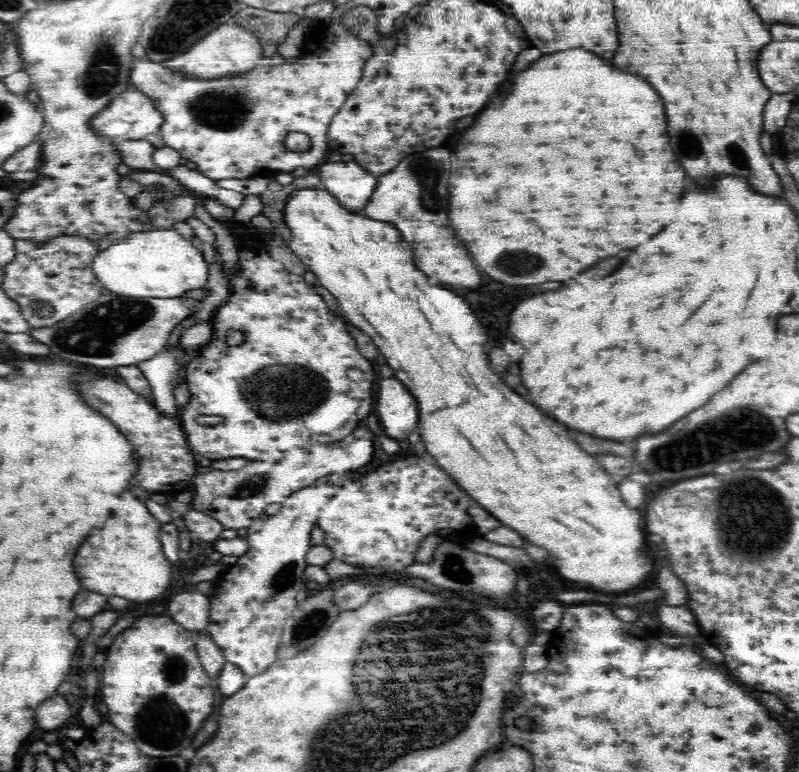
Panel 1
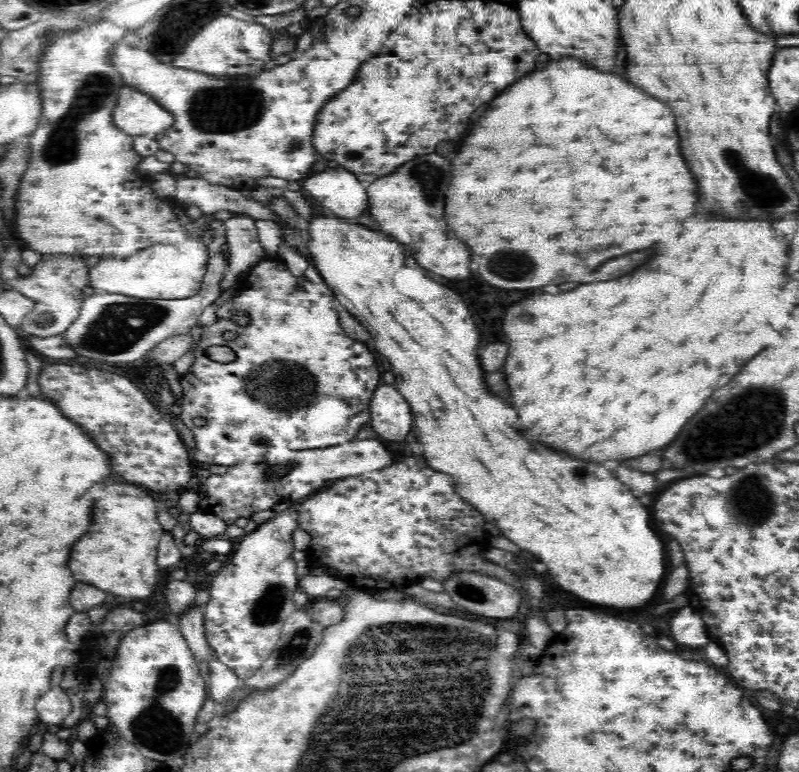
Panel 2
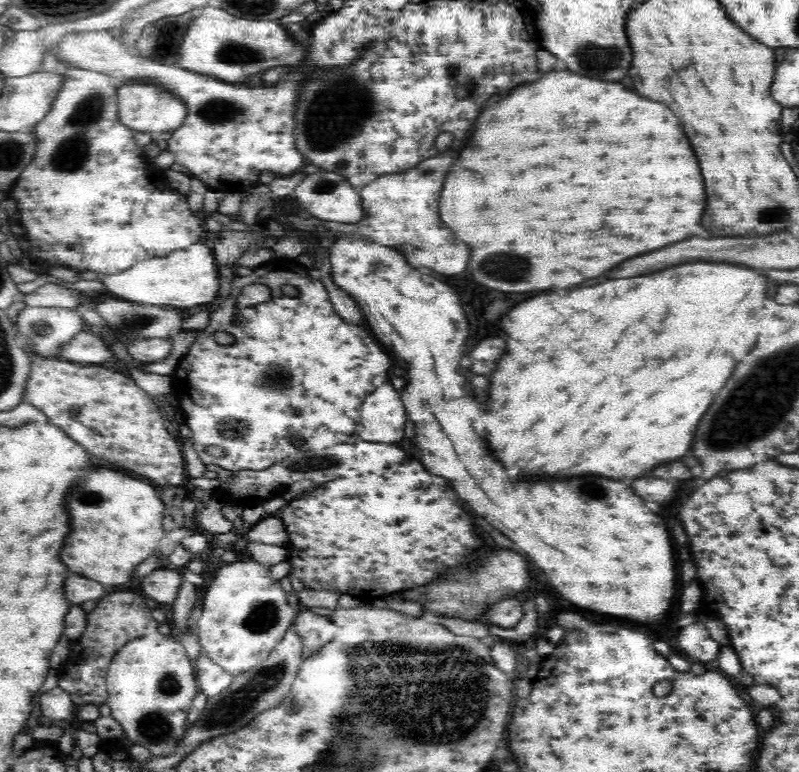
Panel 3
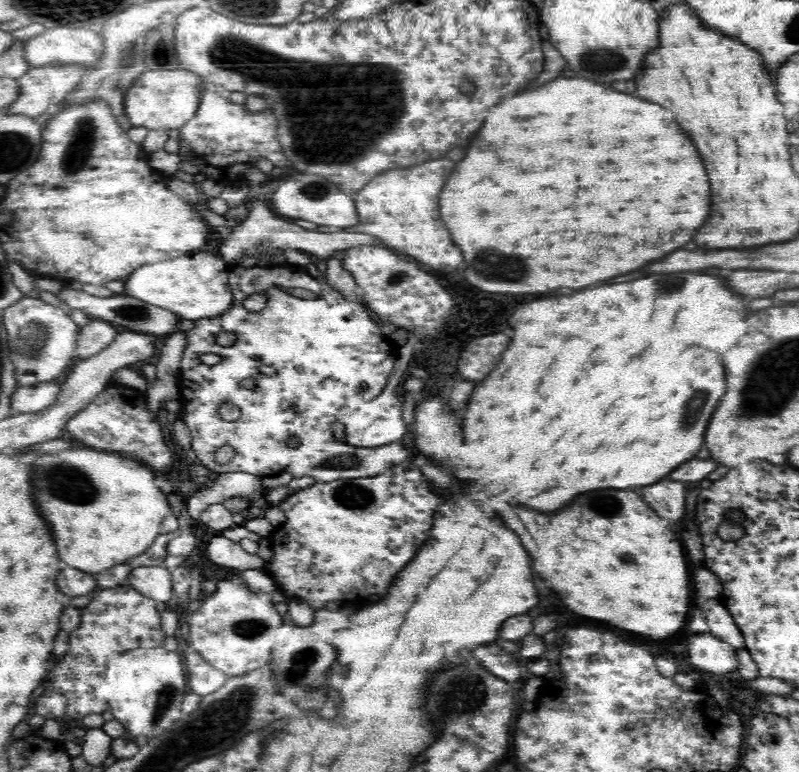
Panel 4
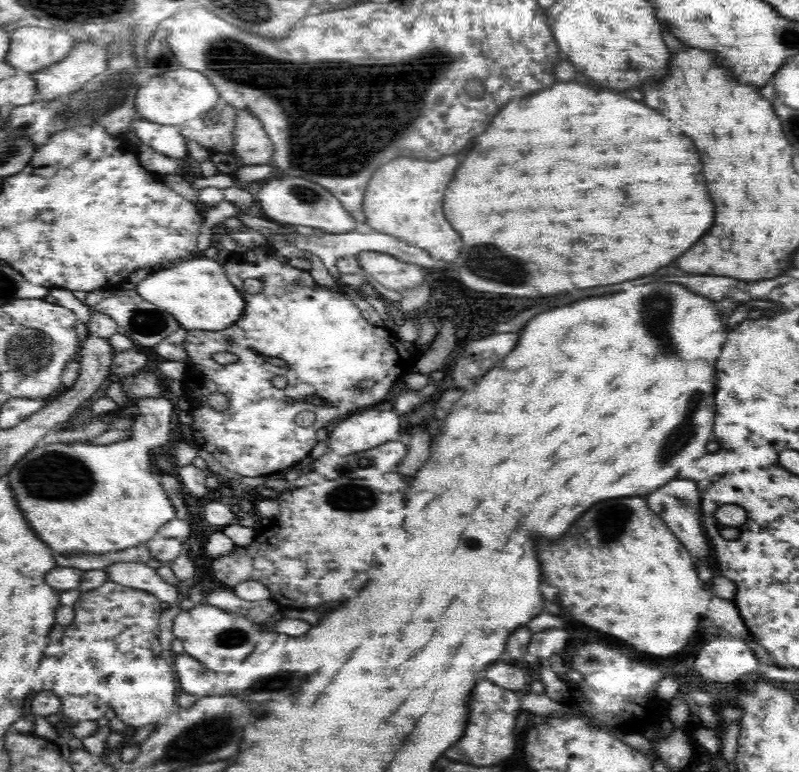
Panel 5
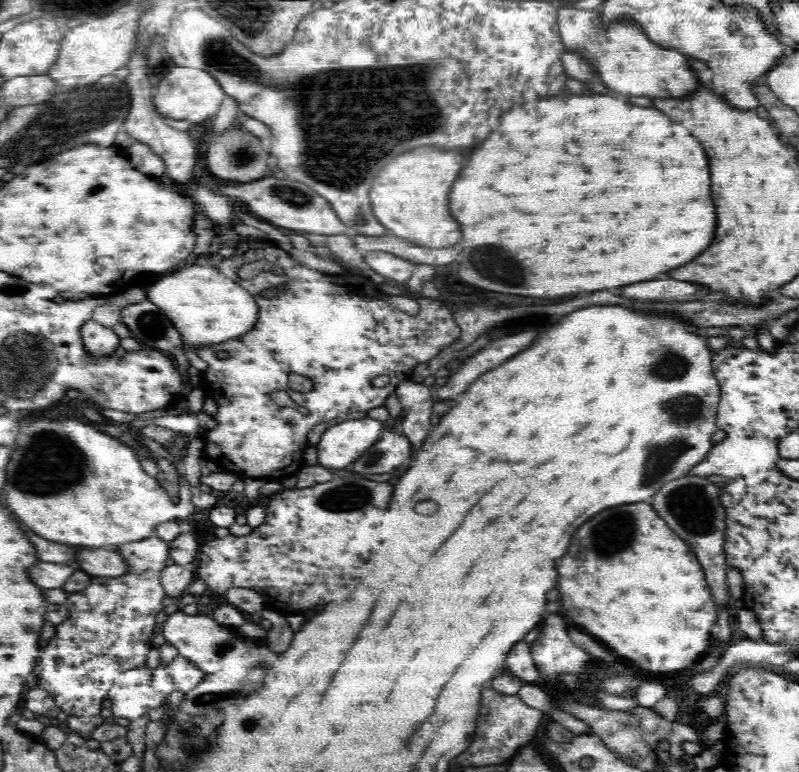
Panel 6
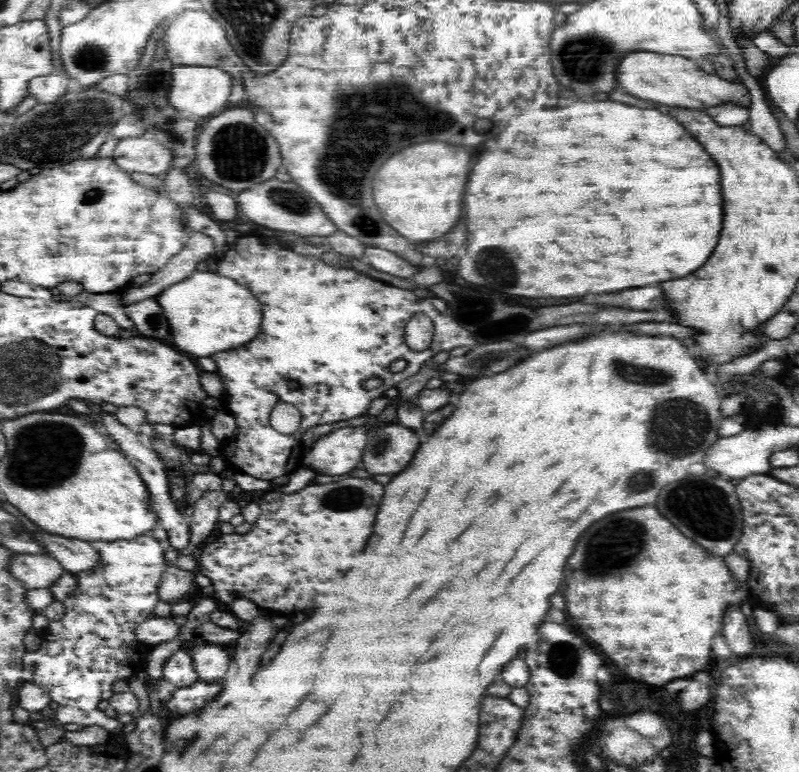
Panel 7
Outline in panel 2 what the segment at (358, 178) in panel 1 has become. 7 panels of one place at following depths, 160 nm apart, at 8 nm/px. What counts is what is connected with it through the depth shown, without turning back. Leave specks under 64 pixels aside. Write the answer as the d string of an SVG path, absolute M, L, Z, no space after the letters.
M330 170L320 171L320 174L307 176L302 186L302 192L313 207L321 210L330 210L336 216L344 218L356 218L364 214L368 206L367 188L363 182L358 181L356 175L348 170Z

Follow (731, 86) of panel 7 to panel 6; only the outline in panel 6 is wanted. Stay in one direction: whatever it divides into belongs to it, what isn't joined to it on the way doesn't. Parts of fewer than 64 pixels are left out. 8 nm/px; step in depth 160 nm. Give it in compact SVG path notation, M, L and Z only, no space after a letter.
M564 6L558 10L558 27L561 34L561 42L565 50L575 50L593 66L596 77L602 80L608 88L620 92L620 94L634 94L634 96L650 96L650 98L680 98L698 88L698 78L690 70L690 59L674 49L665 49L654 44L646 34L642 33L642 27L631 24L627 20L612 22L604 27L600 8L594 10L580 10L574 6Z

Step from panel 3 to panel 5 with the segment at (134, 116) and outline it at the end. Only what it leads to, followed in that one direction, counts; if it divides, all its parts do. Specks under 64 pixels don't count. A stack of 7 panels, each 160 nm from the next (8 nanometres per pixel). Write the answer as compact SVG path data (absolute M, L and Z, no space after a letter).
M181 67L148 79L144 86L138 89L135 111L139 118L150 122L180 126L187 120L199 118L214 109L220 98L218 89L206 76L197 70Z

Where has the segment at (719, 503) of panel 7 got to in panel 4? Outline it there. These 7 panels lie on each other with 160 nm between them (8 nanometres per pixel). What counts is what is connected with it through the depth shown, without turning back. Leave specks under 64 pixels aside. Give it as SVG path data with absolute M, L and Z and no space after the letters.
M662 480L652 486L644 486L642 498L656 510L656 514L676 524L686 516L686 486L682 482Z

